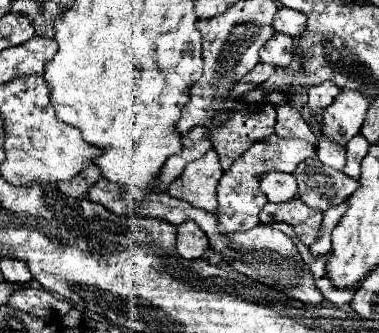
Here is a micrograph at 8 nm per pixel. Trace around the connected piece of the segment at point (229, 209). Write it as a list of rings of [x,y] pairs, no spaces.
[[[269,135],[263,141],[255,143],[247,153],[243,153],[229,171],[223,173],[219,185],[217,185],[217,219],[219,219],[219,233],[231,233],[231,231],[247,231],[259,225],[259,211],[268,202],[265,193],[259,189],[259,177],[267,171],[267,167],[277,167],[277,171],[293,173],[295,167],[307,159],[315,157],[315,147],[301,139],[283,139],[277,135]]]

